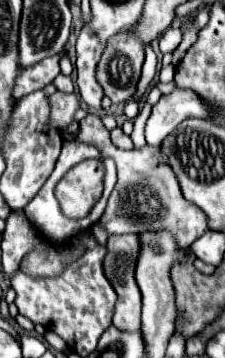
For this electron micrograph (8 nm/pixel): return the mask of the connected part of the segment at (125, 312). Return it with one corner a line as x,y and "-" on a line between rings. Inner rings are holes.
111,235
107,239
107,257
105,257
105,275
117,291
117,305
113,315
113,325
119,331
137,331
141,325
141,293
135,283
135,263
139,255
139,237
137,235

